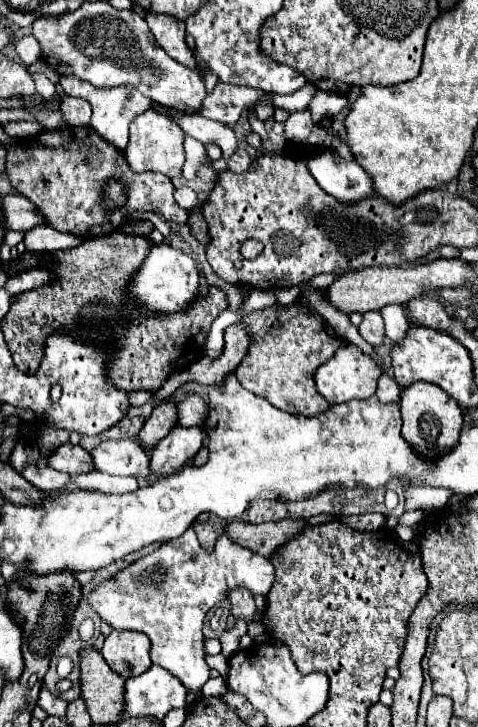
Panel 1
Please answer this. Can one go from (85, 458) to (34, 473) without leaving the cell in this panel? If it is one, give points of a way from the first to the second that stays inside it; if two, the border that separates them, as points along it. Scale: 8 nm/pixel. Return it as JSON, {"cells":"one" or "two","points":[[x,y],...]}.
{"cells":"two","points":[[45,461],[50,467],[53,467],[58,471],[63,471],[64,473],[69,473],[72,477]]}

